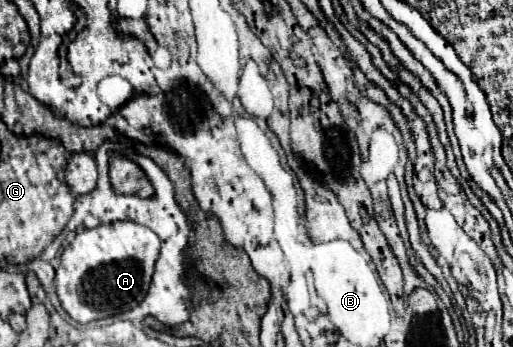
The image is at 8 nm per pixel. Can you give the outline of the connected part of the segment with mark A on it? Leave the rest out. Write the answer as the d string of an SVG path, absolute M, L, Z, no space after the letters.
M116 221L106 223L96 229L84 229L80 231L74 241L64 249L60 257L60 267L56 269L56 291L58 299L64 307L64 311L78 323L90 323L94 319L110 317L124 313L136 305L142 303L142 299L148 293L152 275L154 275L154 263L160 255L160 239L158 235L138 223L132 221Z

